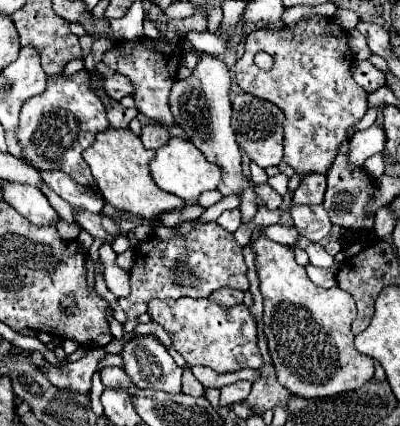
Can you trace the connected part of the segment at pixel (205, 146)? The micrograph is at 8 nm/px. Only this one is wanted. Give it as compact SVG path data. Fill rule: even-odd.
M203 53L193 69L193 73L183 79L175 81L169 95L169 107L173 111L177 127L181 127L187 139L205 155L209 163L215 163L221 169L221 183L217 191L221 195L231 195L241 191L241 213L243 223L249 223L251 217L257 213L257 195L253 191L253 183L245 181L241 173L241 151L235 143L235 133L231 129L231 107L229 107L229 69L221 59L213 59L213 55Z

